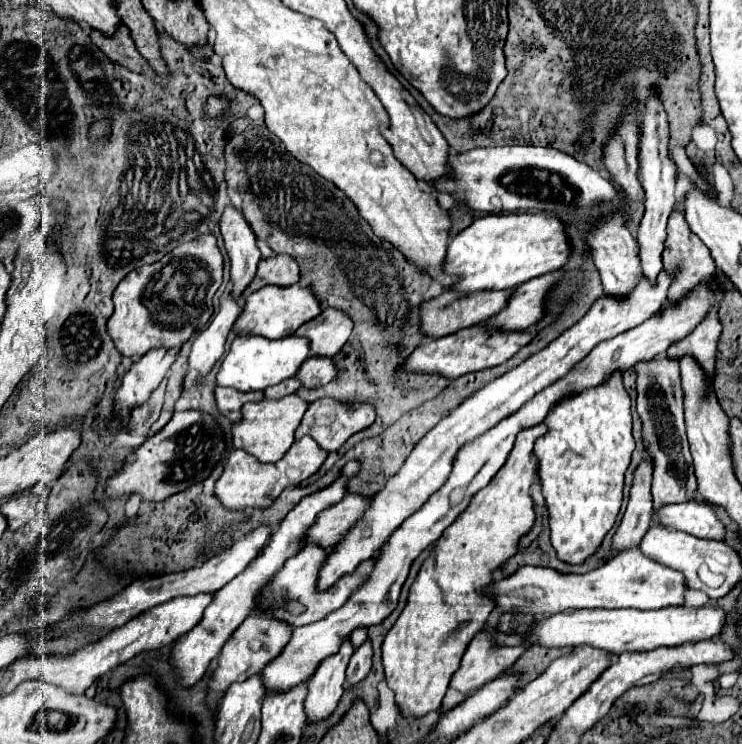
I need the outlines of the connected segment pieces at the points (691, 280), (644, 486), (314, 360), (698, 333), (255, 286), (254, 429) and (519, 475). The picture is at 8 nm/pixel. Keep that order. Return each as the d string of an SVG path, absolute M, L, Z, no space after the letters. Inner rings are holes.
M674 209L670 213L670 219L668 219L668 237L666 237L666 243L664 243L662 259L664 259L664 267L666 269L674 269L674 267L682 269L678 273L676 281L672 283L672 293L668 293L670 303L678 301L680 297L684 297L684 293L688 289L692 289L692 285L696 285L696 281L704 281L704 277L712 277L712 273L716 273L716 263L712 261L712 255L708 253L708 247L692 233L692 229L686 223L684 213L680 209Z
M644 453L644 461L636 469L634 483L630 489L630 501L618 531L612 537L612 549L624 551L636 547L646 529L652 525L652 495L650 495L650 481L652 481L652 461L648 453Z
M308 357L308 361L304 361L304 365L300 365L296 379L300 379L302 387L314 389L314 387L322 387L328 381L332 381L334 375L336 375L336 367L334 367L332 359L328 359L328 357Z
M712 309L712 313L708 313L708 317L688 337L684 337L684 341L678 341L668 349L668 355L676 359L682 355L692 355L712 377L716 341L720 337L720 331L722 331L722 325L718 321L718 309Z
M276 255L270 259L262 259L258 263L258 271L256 277L252 279L252 283L248 285L252 291L258 291L264 285L296 285L300 281L300 271L298 271L298 263L288 257L288 255Z
M296 395L282 399L262 399L258 403L246 403L242 407L242 419L232 425L232 447L242 449L262 463L278 461L294 443L294 431L306 413L308 403Z
M540 423L516 435L514 449L500 473L496 473L490 485L472 497L468 509L444 531L436 549L424 561L410 587L404 611L382 643L386 681L394 691L396 705L404 717L422 717L440 709L450 677L458 669L464 649L470 639L482 631L494 609L482 589L492 581L492 571L516 553L516 541L534 523L530 485L534 483L538 463L532 457L532 447L544 433L546 425ZM462 621L468 621L468 625L460 633L452 633Z

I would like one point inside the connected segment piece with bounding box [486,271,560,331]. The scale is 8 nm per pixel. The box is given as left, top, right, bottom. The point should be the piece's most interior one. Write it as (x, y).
(525, 307)

